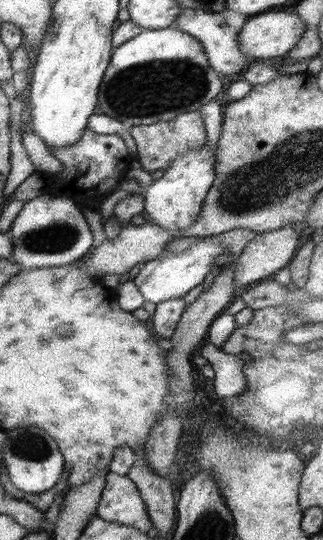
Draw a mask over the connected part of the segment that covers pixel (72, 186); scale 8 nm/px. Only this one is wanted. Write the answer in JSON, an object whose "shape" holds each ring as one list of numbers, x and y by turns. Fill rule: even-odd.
{"shape":[[84,128,77,142,50,149,52,155,62,163,62,171,47,174,48,192,52,196,75,201,81,209,100,209,102,201,118,190,122,181,127,180,126,172,130,170,134,157,126,147,124,139,117,134,98,134]]}

